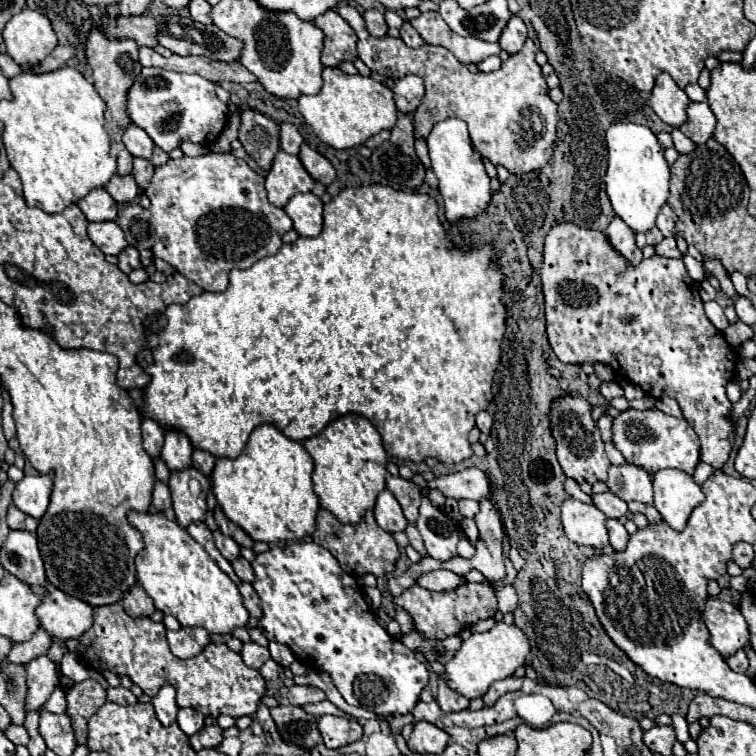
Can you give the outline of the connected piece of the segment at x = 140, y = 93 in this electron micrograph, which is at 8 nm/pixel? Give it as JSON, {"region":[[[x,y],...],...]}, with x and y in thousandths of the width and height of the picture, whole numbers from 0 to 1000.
{"region":[[[196,89],[188,91],[169,120],[169,152],[175,163],[188,168],[212,197],[225,202],[243,187],[272,192],[286,184],[299,168],[302,142],[288,131],[283,110],[267,99]]]}

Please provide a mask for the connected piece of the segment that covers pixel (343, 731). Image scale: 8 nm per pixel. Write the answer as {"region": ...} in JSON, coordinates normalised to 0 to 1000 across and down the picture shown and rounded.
{"region":[[[426,946],[421,951],[421,964],[426,970],[429,985],[437,991],[460,985],[479,975],[479,962],[474,954],[463,954],[458,948],[444,946]]]}

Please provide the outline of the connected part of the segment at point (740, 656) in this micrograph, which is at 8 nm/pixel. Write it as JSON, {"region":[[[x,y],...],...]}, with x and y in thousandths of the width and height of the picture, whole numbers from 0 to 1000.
{"region":[[[976,858],[968,869],[960,872],[960,877],[963,877],[963,882],[966,882],[968,888],[974,888],[974,890],[984,890],[984,888],[989,885],[989,869],[987,869],[984,858]]]}

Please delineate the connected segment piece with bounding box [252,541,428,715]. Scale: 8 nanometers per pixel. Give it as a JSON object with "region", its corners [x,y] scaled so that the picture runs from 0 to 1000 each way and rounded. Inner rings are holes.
{"region":[[[415,716],[357,724],[354,729],[339,734],[333,753],[333,776],[347,795],[347,816],[341,819],[341,827],[349,835],[357,835],[368,851],[381,853],[394,874],[434,890],[458,930],[508,946],[537,946],[548,938],[556,914],[566,903],[566,885],[529,845],[519,845],[513,835],[500,827],[497,813],[489,808],[481,784],[476,782],[476,774],[466,761],[450,753],[447,742],[434,726]]]}

